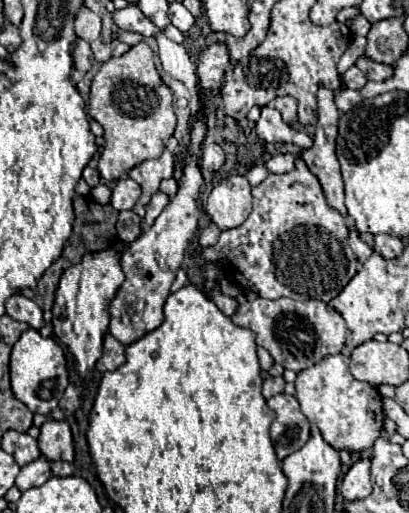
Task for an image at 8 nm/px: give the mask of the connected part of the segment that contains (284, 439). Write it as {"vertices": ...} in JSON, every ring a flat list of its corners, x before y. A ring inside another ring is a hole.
{"vertices":[[276,394,268,400,268,406,274,410,276,420,270,426,272,444,278,460,284,460,288,454,300,450,310,438,310,424,300,410,296,396]]}

